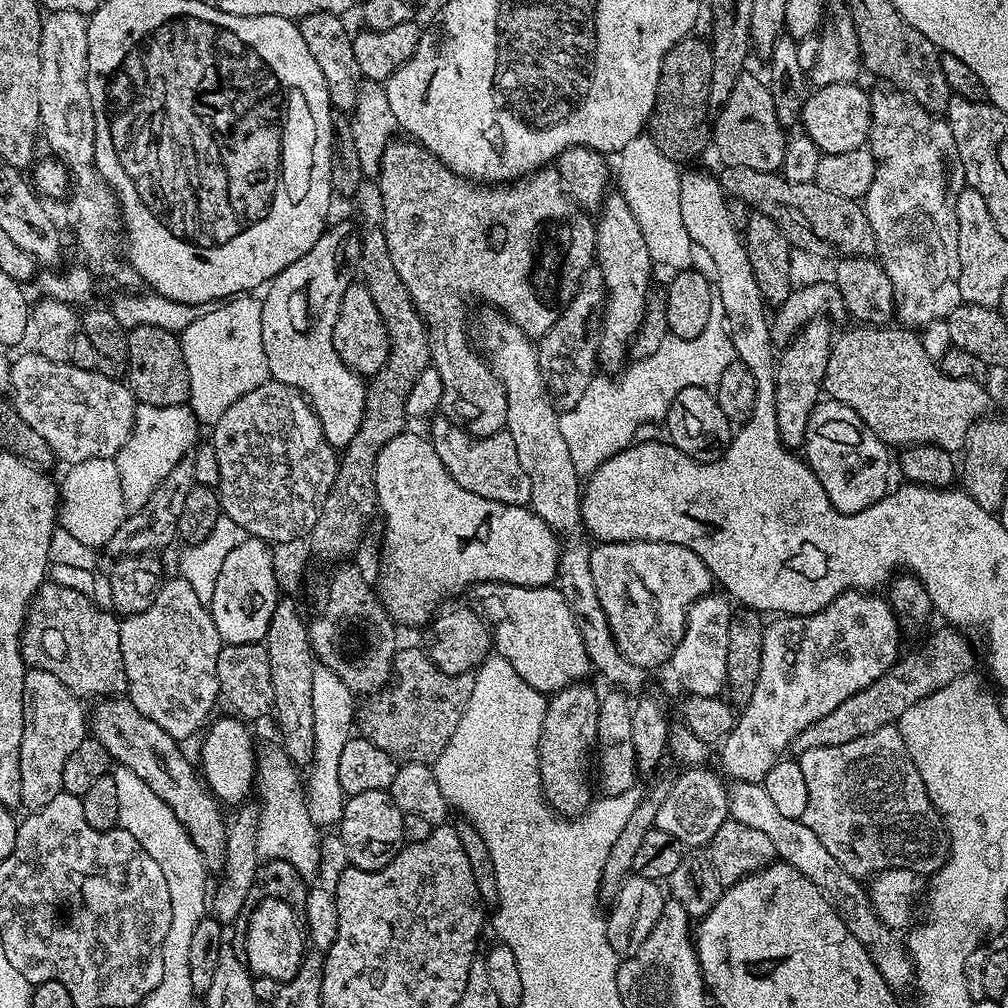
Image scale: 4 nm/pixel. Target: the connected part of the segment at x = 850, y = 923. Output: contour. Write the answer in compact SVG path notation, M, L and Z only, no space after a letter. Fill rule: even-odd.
M745 780L733 783L728 790L728 815L731 819L742 822L742 826L750 826L753 830L766 834L770 842L774 842L777 857L783 863L794 866L794 870L806 874L806 878L810 878L810 882L818 886L818 890L834 906L838 918L846 922L846 930L850 930L850 934L854 934L854 938L862 942L874 966L878 966L878 974L882 974L893 992L900 994L903 993L903 988L913 987L914 969L905 941L901 937L899 940L896 937L899 935L893 929L887 928L882 918L878 918L878 914L874 914L867 887L857 877L842 870L842 866L838 866L834 854L830 854L830 850L822 846L814 830L806 827L803 820L785 818L767 796L763 783L755 784Z

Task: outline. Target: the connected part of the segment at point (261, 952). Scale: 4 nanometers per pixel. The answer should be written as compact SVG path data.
M266 898L255 909L251 909L246 934L244 936L245 964L255 977L268 978L273 983L292 981L305 959L306 938L299 915L280 898Z

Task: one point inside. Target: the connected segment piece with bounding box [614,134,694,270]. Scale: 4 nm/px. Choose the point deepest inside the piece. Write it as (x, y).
(650, 182)

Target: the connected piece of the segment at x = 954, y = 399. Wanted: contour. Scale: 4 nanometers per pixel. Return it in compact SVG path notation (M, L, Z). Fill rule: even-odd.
M852 326L849 332L835 337L830 362L826 366L823 391L839 404L850 406L869 430L885 445L933 444L956 454L972 425L985 415L988 392L978 380L950 378L937 361L926 354L919 335L904 326Z

